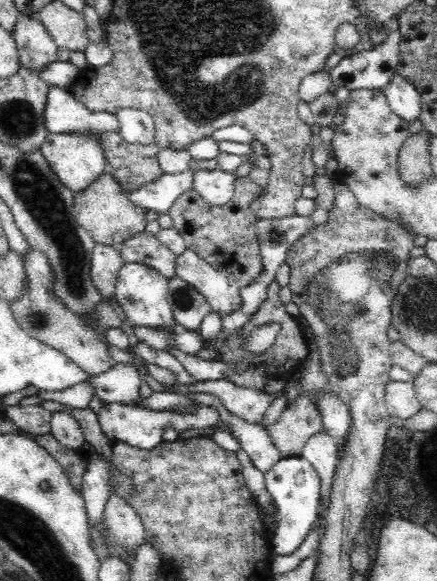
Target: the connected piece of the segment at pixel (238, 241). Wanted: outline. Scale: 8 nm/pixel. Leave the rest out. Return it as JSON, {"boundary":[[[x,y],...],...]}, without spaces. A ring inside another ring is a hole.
{"boundary":[[[238,177],[234,183],[235,193],[232,199],[222,206],[210,206],[193,188],[184,191],[169,208],[174,219],[174,227],[183,235],[187,247],[193,249],[198,257],[204,259],[209,265],[218,270],[227,271],[235,278],[235,283],[246,287],[262,272],[261,255],[258,240],[255,234],[257,217],[251,211],[251,204],[263,193],[263,188],[253,183],[249,177]]]}

